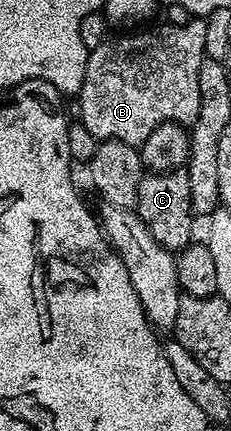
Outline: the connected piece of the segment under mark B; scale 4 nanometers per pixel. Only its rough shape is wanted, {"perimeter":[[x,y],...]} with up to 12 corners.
{"perimeter":[[203,21],[87,51],[78,120],[139,147],[200,107]]}

